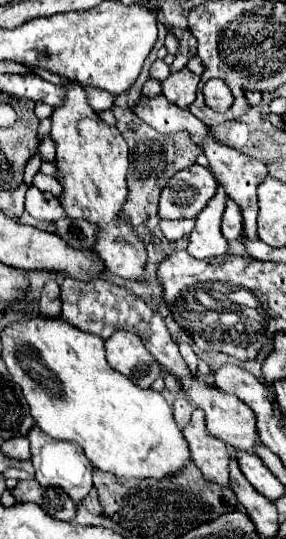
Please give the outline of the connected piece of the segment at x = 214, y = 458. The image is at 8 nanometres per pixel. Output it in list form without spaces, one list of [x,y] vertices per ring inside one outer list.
[[[201,409],[193,411],[189,425],[183,429],[183,437],[189,443],[191,461],[203,477],[219,485],[229,485],[229,449],[223,441],[207,433]]]

